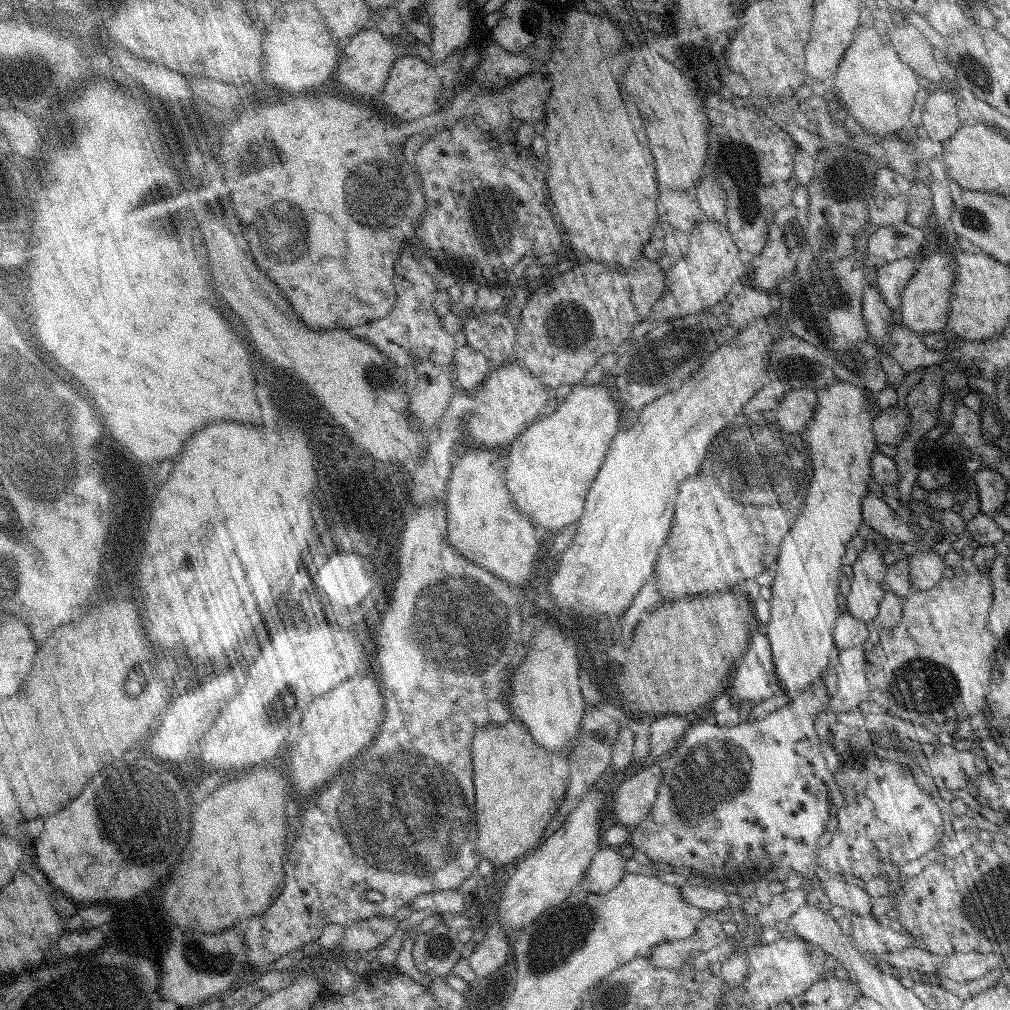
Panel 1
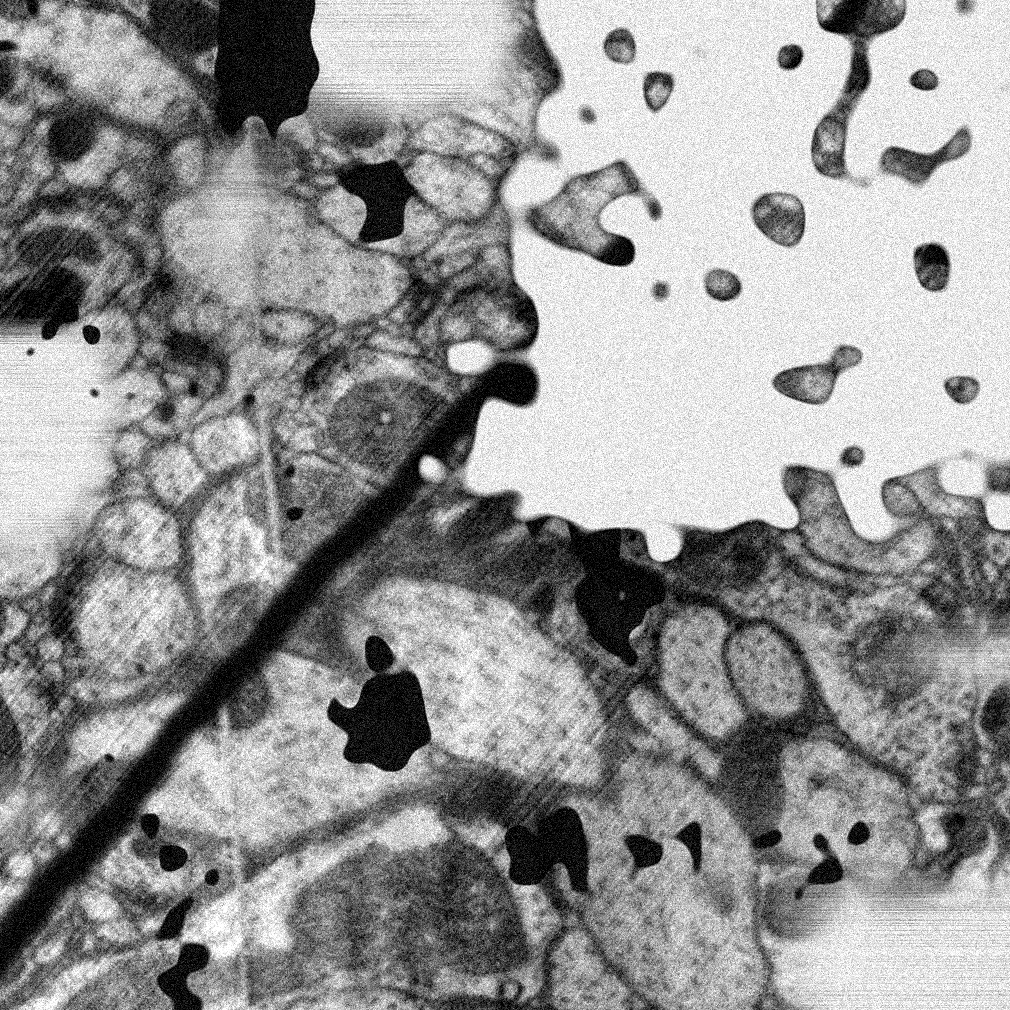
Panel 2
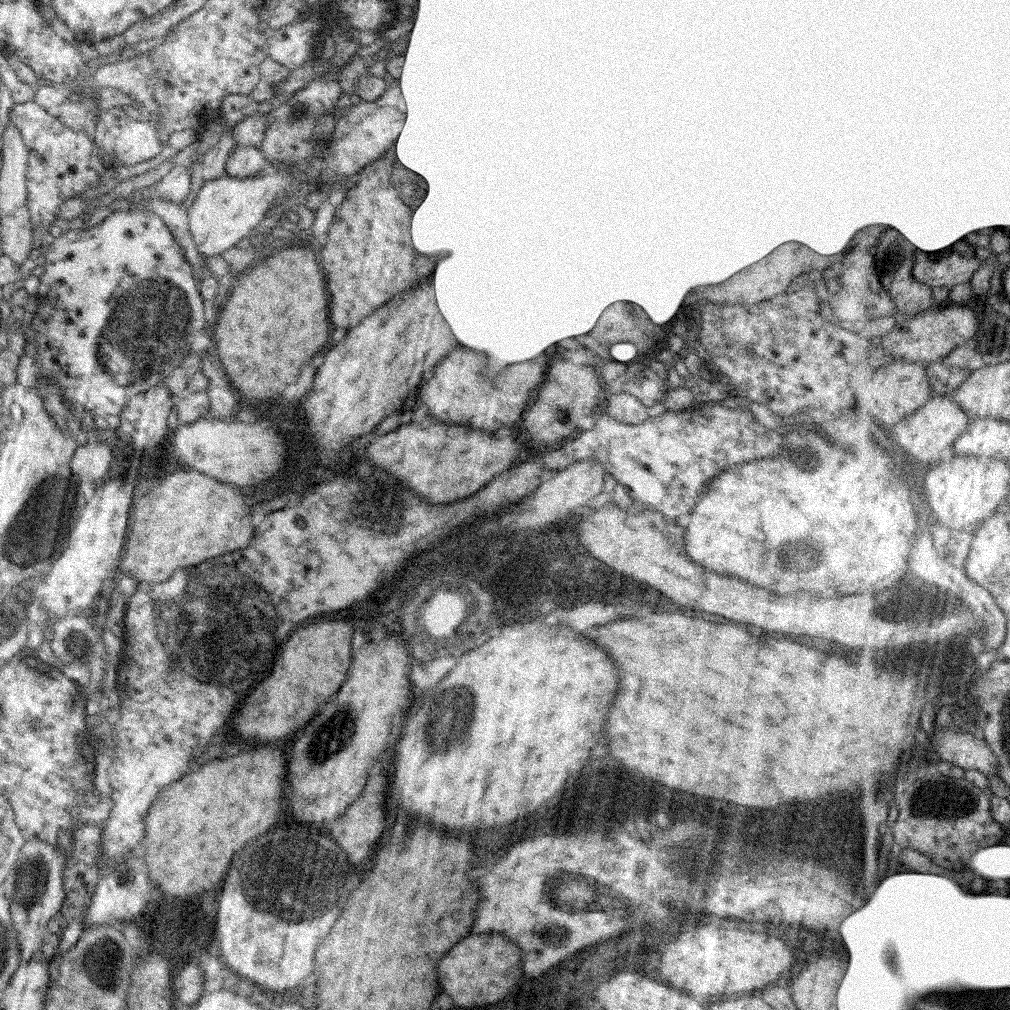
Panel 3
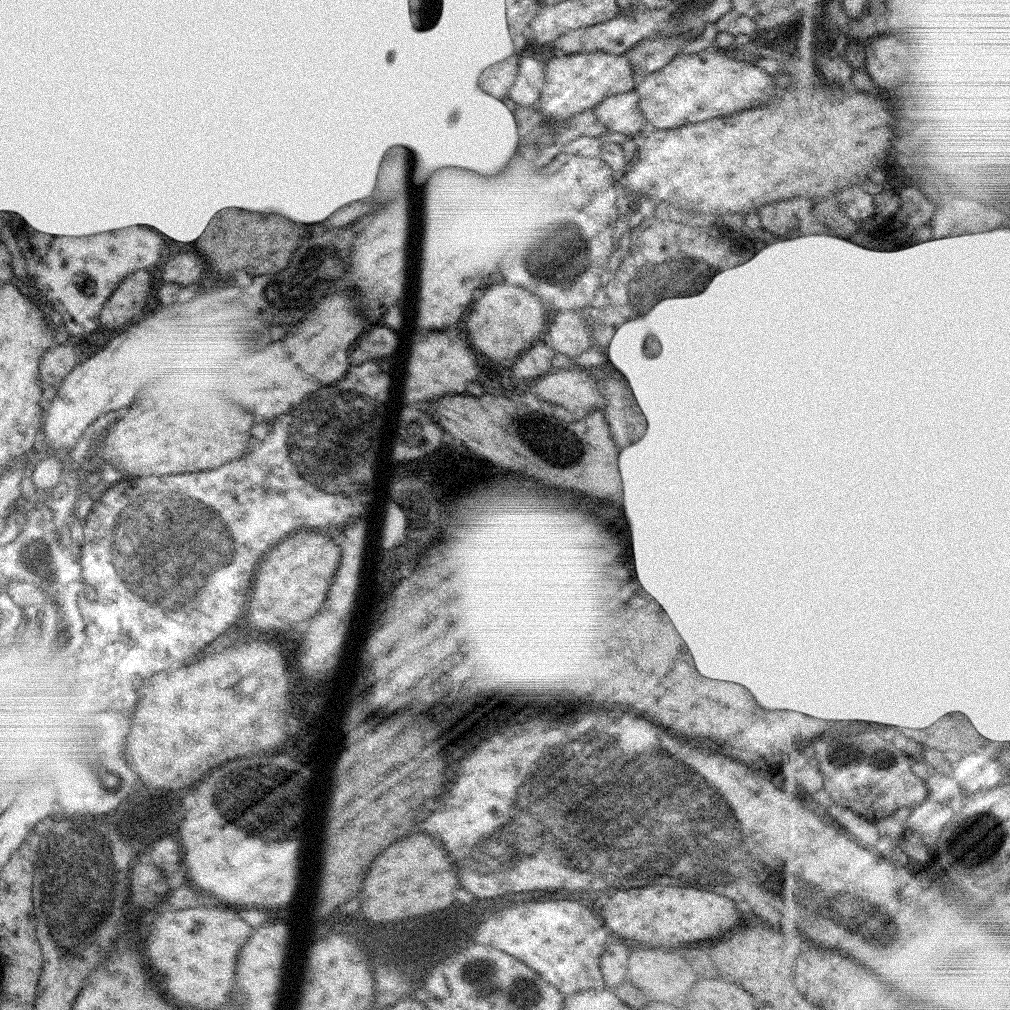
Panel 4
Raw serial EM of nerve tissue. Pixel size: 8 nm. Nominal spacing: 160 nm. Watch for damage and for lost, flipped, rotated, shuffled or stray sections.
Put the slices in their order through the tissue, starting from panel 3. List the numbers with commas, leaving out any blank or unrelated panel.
3, 1, 4, 2

